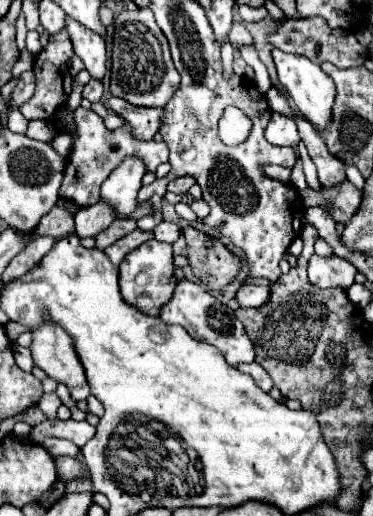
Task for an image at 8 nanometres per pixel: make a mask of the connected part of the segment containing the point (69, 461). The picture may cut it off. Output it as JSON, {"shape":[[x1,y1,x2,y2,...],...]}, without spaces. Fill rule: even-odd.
{"shape":[[59,456,59,458,55,458,55,464,57,464,59,478,61,478,63,482,77,480,77,478,85,478,85,476,87,476,87,470,83,468,83,462,77,460,77,458]]}

